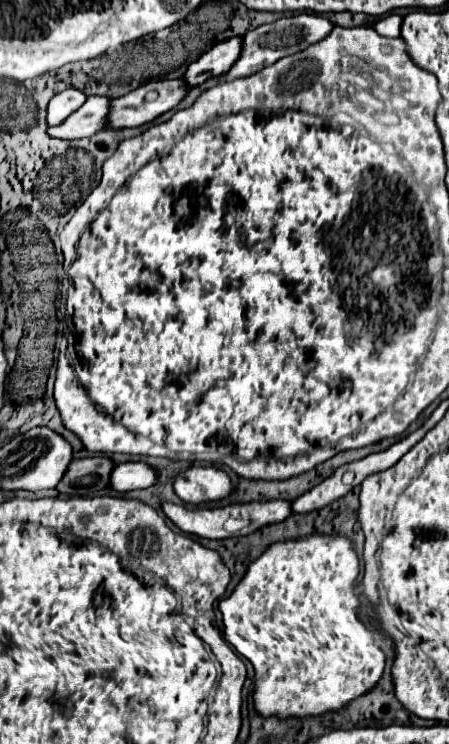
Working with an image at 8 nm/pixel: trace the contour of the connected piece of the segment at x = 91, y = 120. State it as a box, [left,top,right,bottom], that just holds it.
[46,96,108,140]

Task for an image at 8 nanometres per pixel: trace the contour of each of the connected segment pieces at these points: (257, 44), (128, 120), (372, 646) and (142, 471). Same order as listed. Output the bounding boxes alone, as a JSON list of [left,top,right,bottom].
[[220,14,332,82],[106,80,188,130],[218,532,386,720],[110,462,156,492]]

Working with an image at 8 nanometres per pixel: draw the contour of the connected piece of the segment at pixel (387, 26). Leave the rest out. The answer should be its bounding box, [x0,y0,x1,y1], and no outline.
[374,14,402,38]

